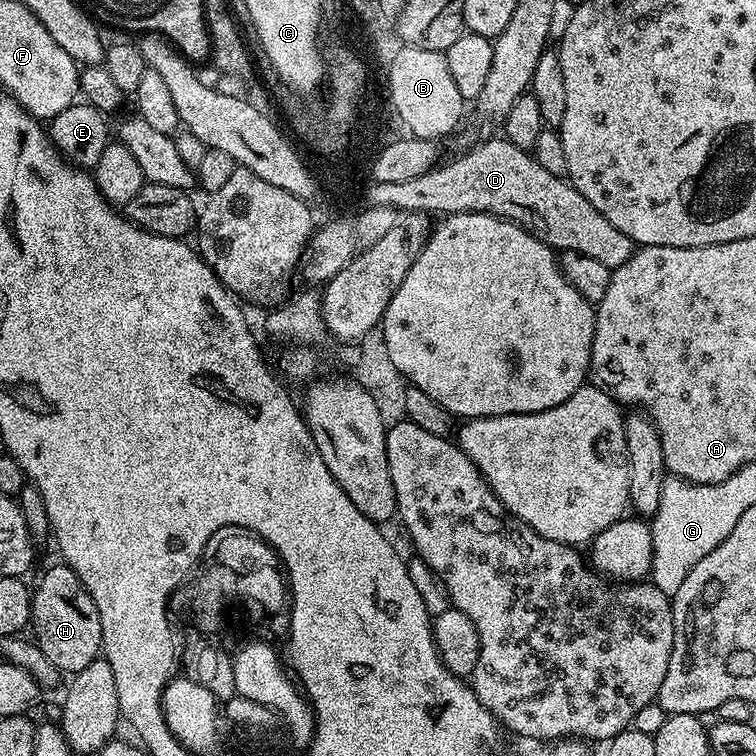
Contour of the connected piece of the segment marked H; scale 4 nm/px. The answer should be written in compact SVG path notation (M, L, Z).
M57 562L40 580L40 585L34 588L32 597L32 618L30 632L33 632L34 643L40 648L42 654L64 674L75 674L86 670L90 662L101 659L104 639L102 638L102 622L98 614L98 606L94 606L94 598L82 586L78 574L70 570L67 564Z

